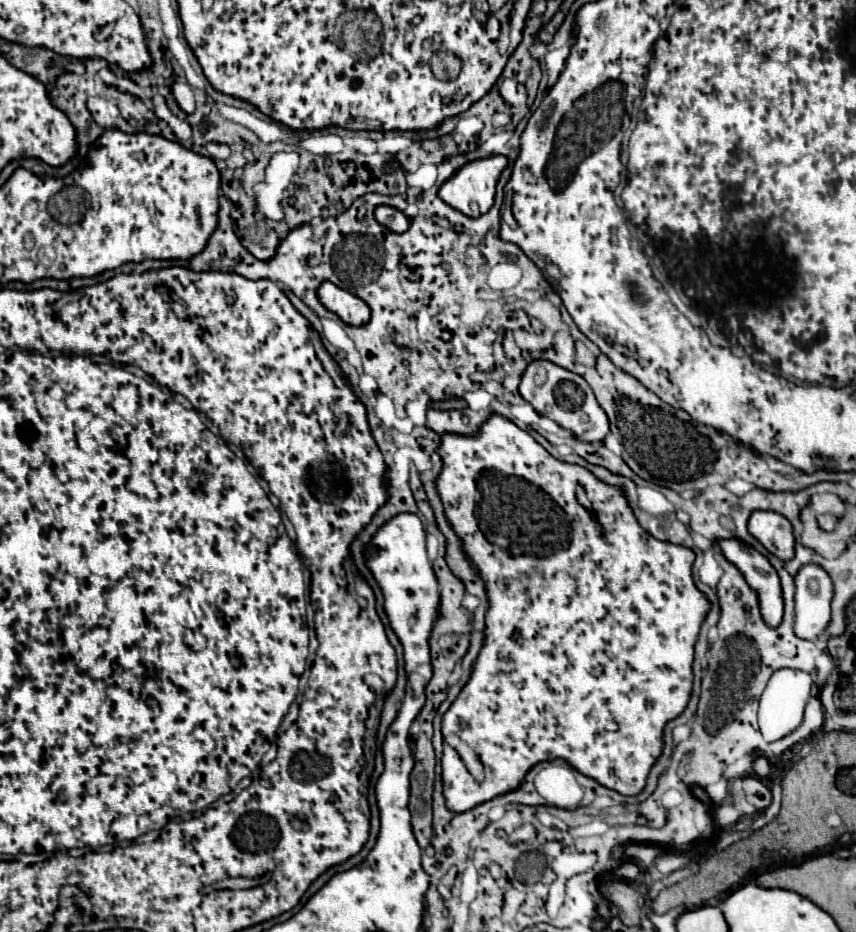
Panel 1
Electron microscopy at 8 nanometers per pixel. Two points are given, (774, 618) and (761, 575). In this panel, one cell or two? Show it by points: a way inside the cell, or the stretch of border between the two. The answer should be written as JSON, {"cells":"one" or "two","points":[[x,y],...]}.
{"cells":"one","points":[[771,595]]}

